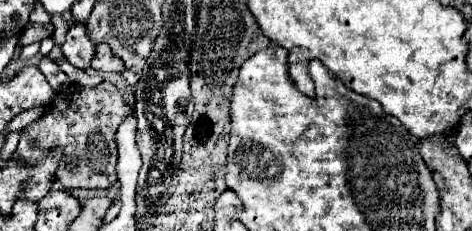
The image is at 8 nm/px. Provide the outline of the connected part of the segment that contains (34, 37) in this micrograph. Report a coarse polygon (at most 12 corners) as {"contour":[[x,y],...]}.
{"contour":[[24,26],[20,46],[40,42],[50,36],[50,26]]}

